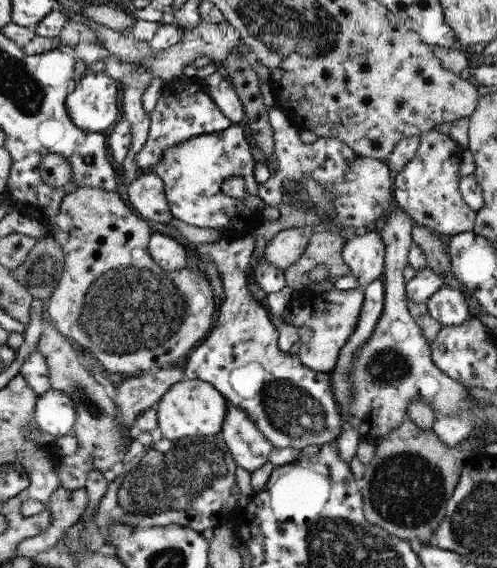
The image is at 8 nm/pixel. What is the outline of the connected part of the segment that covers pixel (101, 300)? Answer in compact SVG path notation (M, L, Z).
M48 153L40 163L44 183L56 190L64 189L64 199L57 215L47 222L50 235L62 246L65 271L59 284L46 299L45 317L74 343L88 349L104 369L114 373L135 375L163 368L186 355L212 329L216 315L214 289L210 279L186 267L181 271L165 271L148 251L148 223L134 215L114 192L96 187L72 186L73 171L69 159Z

